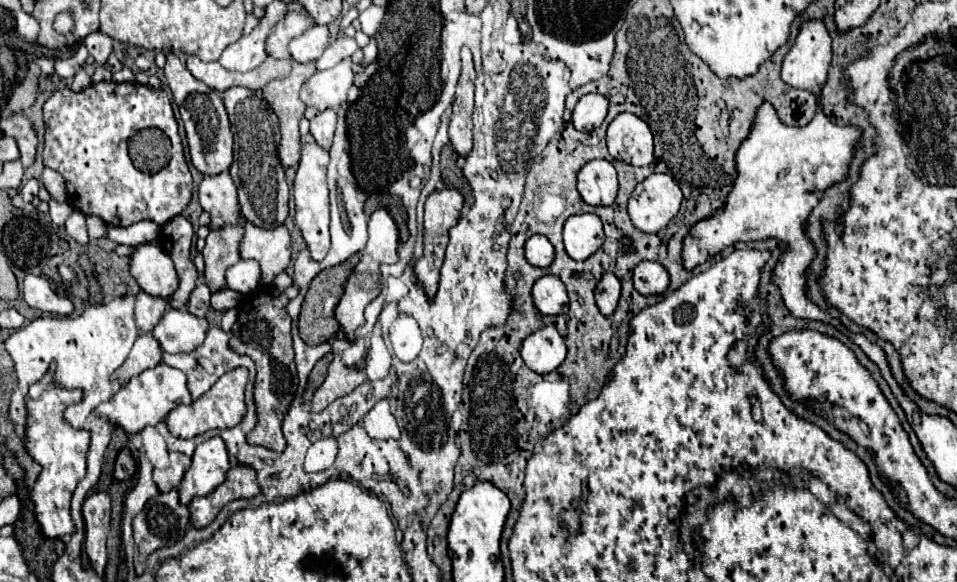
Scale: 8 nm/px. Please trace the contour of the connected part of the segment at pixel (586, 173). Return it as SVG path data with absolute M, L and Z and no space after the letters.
M592 159L578 171L578 193L588 205L612 205L618 195L616 169L606 159Z

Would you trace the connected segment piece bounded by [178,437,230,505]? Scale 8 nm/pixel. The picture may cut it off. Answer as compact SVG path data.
M212 437L200 443L194 451L192 465L184 473L184 479L178 487L180 503L188 505L192 497L212 493L226 479L228 469L228 451L220 437Z

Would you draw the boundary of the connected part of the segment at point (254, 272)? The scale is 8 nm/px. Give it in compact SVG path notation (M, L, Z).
M240 259L226 271L226 287L242 295L254 291L258 287L258 281L260 281L260 265L256 263L256 259Z

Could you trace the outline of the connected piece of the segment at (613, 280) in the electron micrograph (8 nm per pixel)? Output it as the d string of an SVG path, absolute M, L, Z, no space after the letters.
M612 271L604 273L602 279L598 281L594 293L596 293L596 305L598 305L600 313L606 317L612 315L618 305L618 299L620 299L620 279Z

